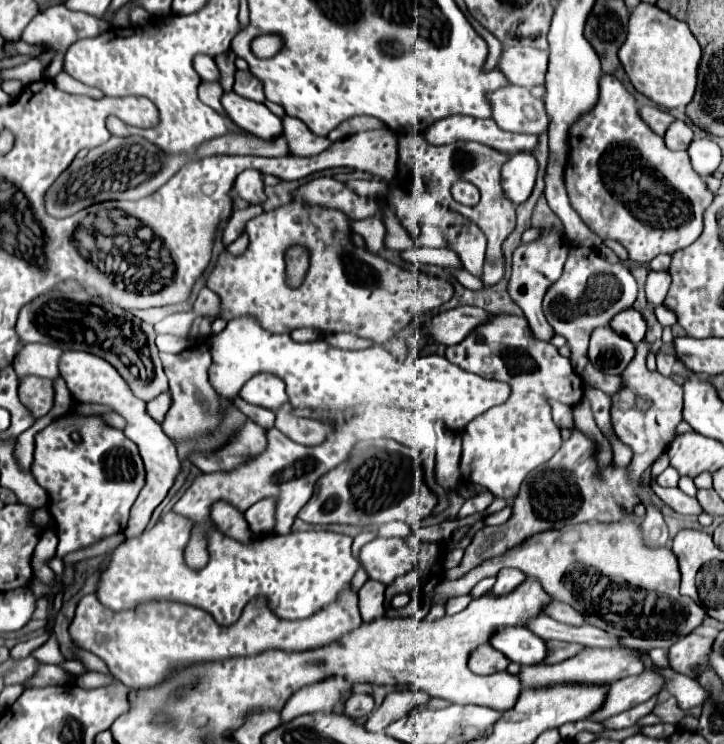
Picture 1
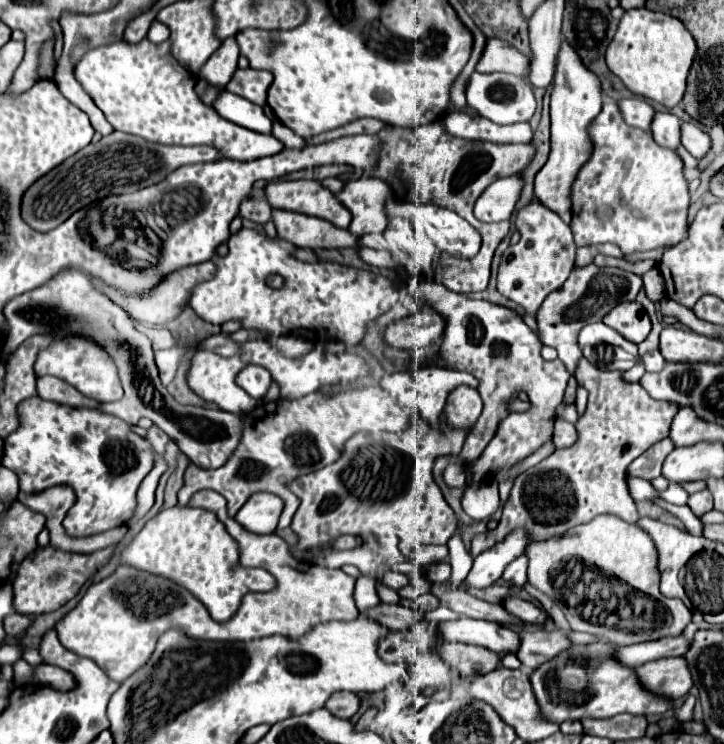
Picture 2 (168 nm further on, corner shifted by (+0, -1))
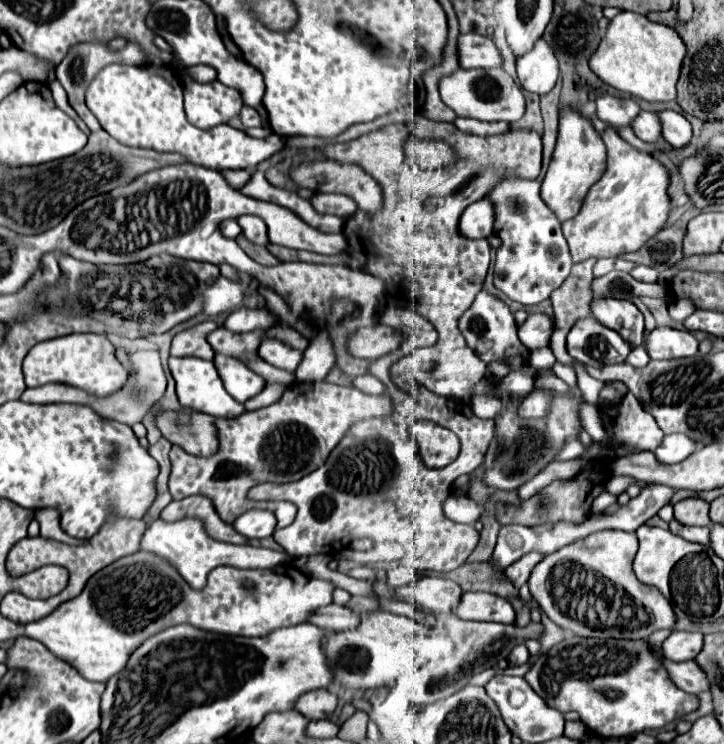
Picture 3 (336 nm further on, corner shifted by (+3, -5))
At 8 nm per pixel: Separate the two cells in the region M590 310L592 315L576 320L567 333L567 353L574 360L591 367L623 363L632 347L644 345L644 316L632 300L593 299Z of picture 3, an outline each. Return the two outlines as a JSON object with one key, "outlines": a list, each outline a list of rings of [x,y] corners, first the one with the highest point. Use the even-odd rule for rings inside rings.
{"outlines":[[[[593,299],[592,317],[615,330],[632,347],[644,345],[644,316],[632,300]]],[[[594,317],[579,318],[566,337],[567,353],[585,366],[623,363],[632,346]]]]}

